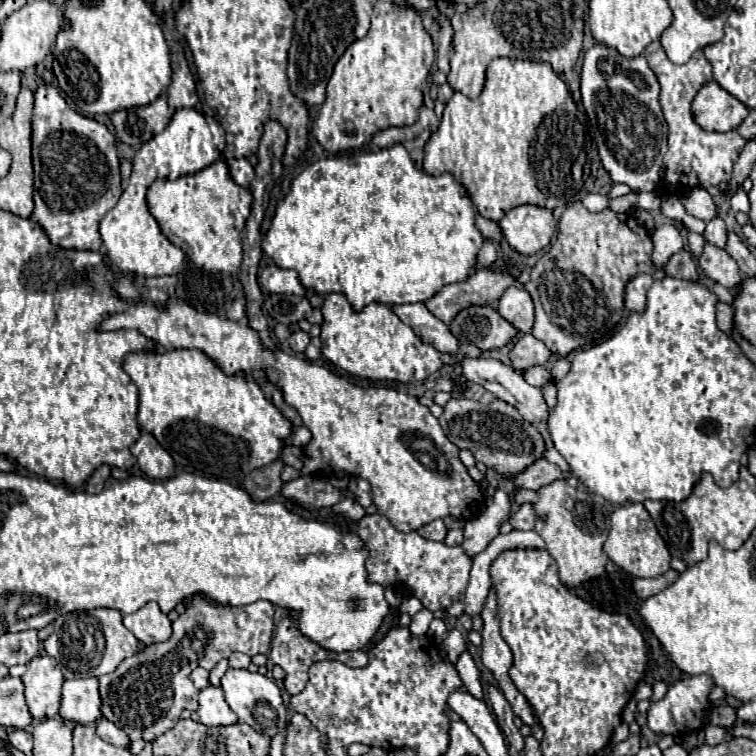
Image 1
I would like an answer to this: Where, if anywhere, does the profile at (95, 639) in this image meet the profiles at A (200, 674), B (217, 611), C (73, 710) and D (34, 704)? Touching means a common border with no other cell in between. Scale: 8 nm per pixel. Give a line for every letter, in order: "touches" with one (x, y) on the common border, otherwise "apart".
A: apart
B: touches (118, 665)
C: touches (81, 678)
D: touches (56, 662)

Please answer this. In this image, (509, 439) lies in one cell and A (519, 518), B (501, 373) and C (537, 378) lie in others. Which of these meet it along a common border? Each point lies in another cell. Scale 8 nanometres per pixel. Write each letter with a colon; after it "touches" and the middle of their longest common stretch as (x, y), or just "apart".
A: apart
B: touches (514, 408)
C: apart

